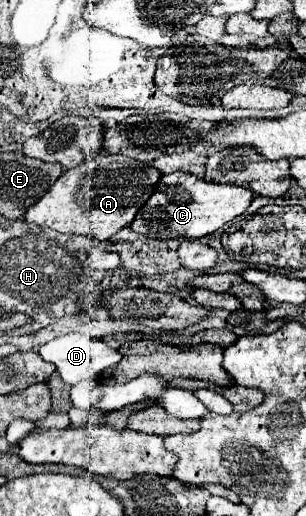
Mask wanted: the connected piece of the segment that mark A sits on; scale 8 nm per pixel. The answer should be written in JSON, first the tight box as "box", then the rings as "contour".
{"box":[24,153,162,241],"contour":[[[100,153],[94,159],[86,159],[78,167],[64,171],[46,195],[26,209],[24,221],[68,235],[88,235],[98,241],[108,241],[114,233],[134,221],[138,209],[154,193],[154,185],[158,185],[160,177],[162,173],[148,163],[128,159],[126,155]]]}

